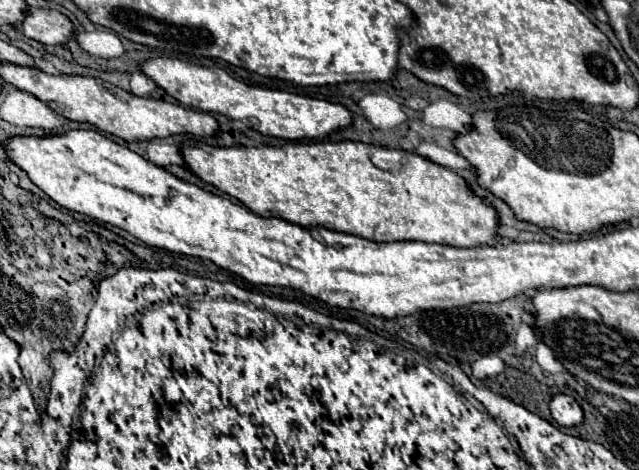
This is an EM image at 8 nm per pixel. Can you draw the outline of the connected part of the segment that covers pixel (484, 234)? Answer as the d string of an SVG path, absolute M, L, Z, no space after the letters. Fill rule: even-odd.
M311 142L311 144L285 144L281 148L277 146L265 146L265 148L253 148L253 146L235 146L235 148L217 148L209 144L187 144L181 148L185 166L197 174L203 182L217 186L221 192L237 198L241 204L245 204L249 210L263 218L279 216L281 220L291 220L291 224L323 224L323 228L335 228L335 232L351 232L353 236L363 236L365 240L375 240L375 242L395 242L395 240L421 240L421 242L441 242L447 246L479 246L479 244L497 244L499 242L499 212L487 204L483 198L479 198L473 188L457 176L453 170L447 170L415 152L399 150L399 148L383 148L383 146L373 146L373 144L363 144L363 142Z

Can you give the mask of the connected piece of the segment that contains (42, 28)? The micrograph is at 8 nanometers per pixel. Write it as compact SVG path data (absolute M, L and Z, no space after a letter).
M29 8L19 30L41 44L65 44L73 36L73 24L57 10Z

